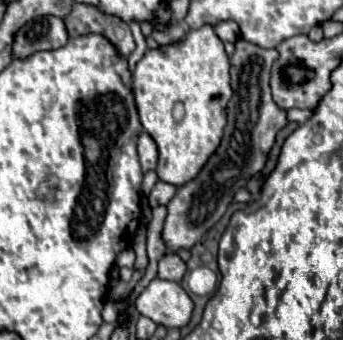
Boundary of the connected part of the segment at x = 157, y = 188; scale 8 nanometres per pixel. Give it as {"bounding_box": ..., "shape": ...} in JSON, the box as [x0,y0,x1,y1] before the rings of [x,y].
{"bounding_box":[149,180,177,208],"shape":[[[157,180],[157,184],[153,186],[153,190],[151,190],[151,194],[149,194],[149,204],[151,204],[151,208],[155,208],[155,206],[159,206],[159,204],[169,204],[169,200],[175,196],[175,192],[177,192],[177,186],[167,184],[167,182],[163,182],[163,180]]]}

